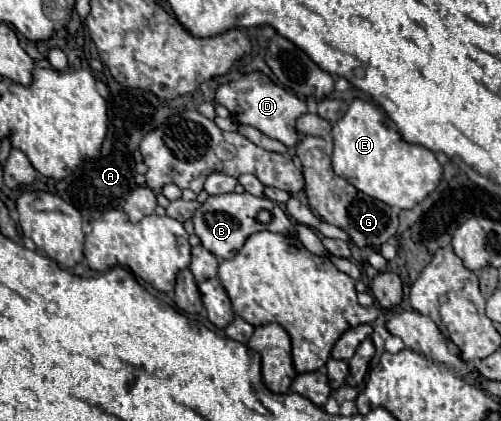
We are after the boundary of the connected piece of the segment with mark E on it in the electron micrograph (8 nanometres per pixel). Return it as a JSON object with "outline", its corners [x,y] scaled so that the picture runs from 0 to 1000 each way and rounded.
{"outline":[[[709,235],[693,268],[665,297],[665,406],[689,420],[721,458],[792,496],[824,496],[880,430],[884,397],[864,359],[808,340],[796,316],[756,287],[756,259]]]}

